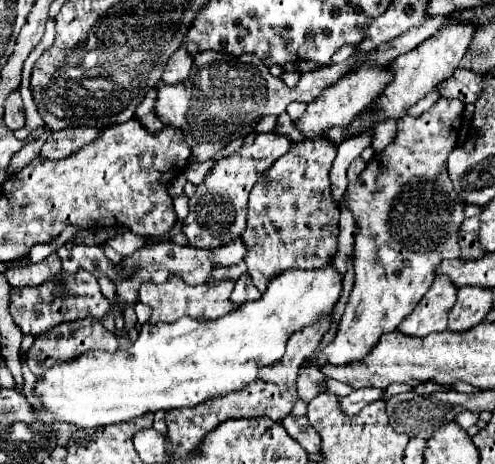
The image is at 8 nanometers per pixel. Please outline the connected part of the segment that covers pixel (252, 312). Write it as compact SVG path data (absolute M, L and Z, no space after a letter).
M331 262L317 270L289 268L277 274L269 282L267 290L257 302L247 302L239 310L219 316L215 320L195 320L183 316L177 322L161 326L145 322L141 326L139 338L127 350L119 350L113 354L93 350L73 360L55 362L35 382L33 396L39 398L43 408L39 410L33 408L33 412L37 420L41 418L41 412L47 412L55 422L67 422L77 428L79 426L103 428L109 424L119 424L119 422L129 422L131 418L139 418L147 410L157 412L167 408L197 406L217 394L229 394L233 390L241 390L245 384L257 380L257 370L261 366L269 366L277 362L277 358L283 358L287 338L293 332L305 326L313 326L321 318L327 318L333 312L335 304L339 302L341 292L343 292L343 276Z

